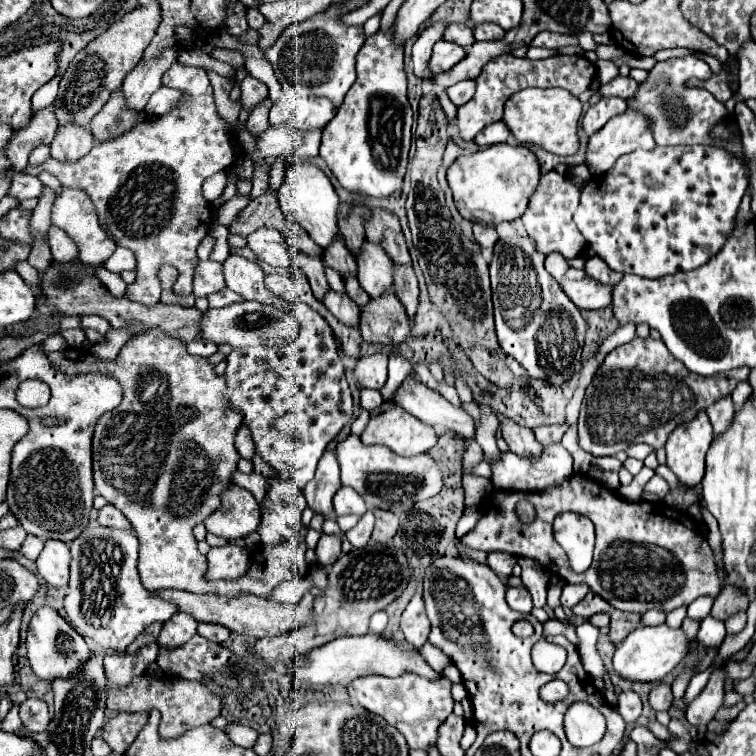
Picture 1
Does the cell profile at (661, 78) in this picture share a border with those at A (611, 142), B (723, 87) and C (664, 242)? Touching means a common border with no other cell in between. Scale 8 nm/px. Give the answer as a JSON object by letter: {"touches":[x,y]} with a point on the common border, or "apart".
{"A":{"touches":[648,118]},"B":{"touches":[703,88]},"C":{"touches":[704,143]}}

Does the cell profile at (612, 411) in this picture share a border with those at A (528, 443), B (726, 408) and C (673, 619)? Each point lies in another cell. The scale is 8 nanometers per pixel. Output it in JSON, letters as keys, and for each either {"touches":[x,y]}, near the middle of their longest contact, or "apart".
{"A":"apart","B":{"touches":[715,401]},"C":"apart"}

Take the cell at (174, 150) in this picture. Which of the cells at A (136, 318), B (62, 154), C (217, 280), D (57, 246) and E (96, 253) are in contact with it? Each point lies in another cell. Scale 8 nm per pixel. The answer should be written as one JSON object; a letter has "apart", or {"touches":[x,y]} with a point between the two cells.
{"A":{"touches":[140,303]},"B":{"touches":[72,162]},"C":{"touches":[192,276]},"D":"apart","E":{"touches":[95,211]}}

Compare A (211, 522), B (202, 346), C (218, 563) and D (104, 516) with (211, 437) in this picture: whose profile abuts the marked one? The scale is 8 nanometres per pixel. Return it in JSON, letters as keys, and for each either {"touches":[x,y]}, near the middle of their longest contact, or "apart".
{"A":{"touches":[219,504]},"B":{"touches":[194,354]},"C":{"touches":[223,579]},"D":{"touches":[121,513]}}

